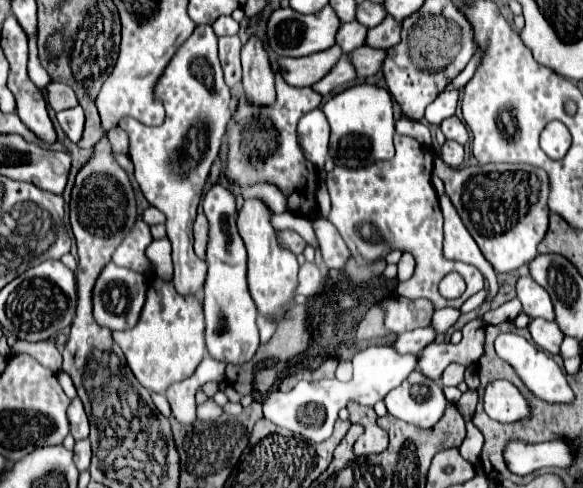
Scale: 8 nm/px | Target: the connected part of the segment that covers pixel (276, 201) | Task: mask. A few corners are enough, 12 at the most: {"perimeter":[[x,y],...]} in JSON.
{"perimeter":[[255,184],[243,198],[263,200],[275,214],[288,210],[274,185]]}

